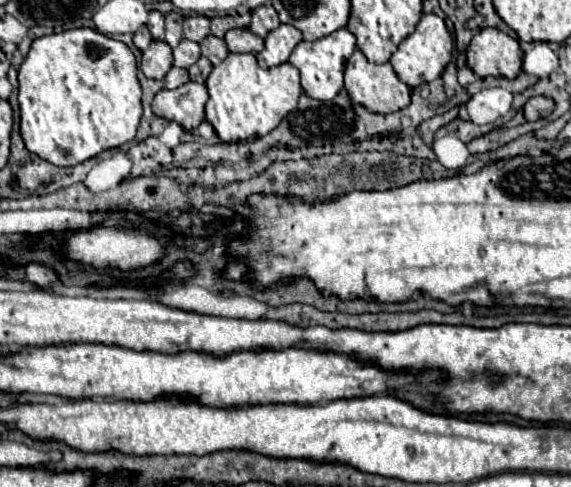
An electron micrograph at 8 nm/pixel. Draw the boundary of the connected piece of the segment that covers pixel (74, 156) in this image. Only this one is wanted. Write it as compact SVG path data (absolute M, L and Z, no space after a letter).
M71 29L34 39L18 71L20 135L26 149L52 165L72 167L132 141L142 117L142 87L136 73L134 53L122 41L114 41L96 29Z

